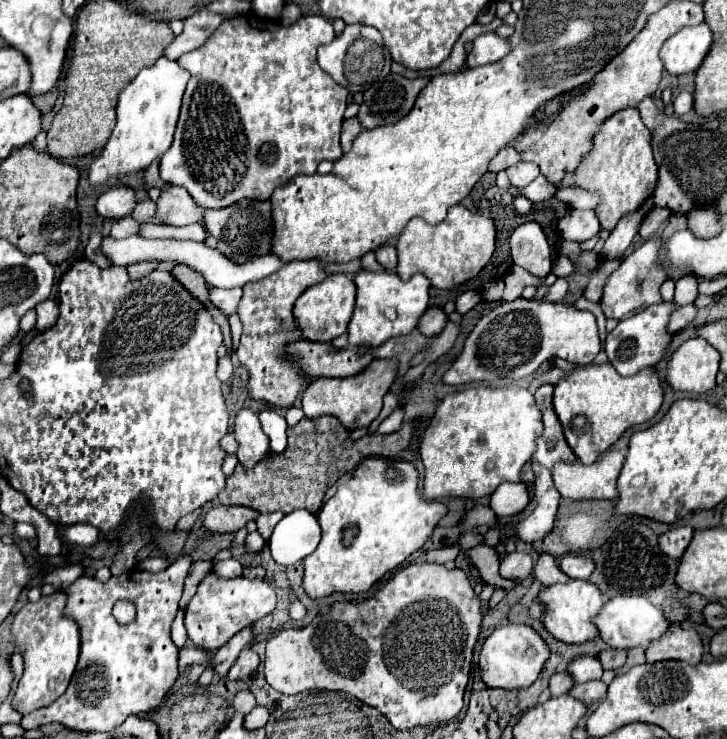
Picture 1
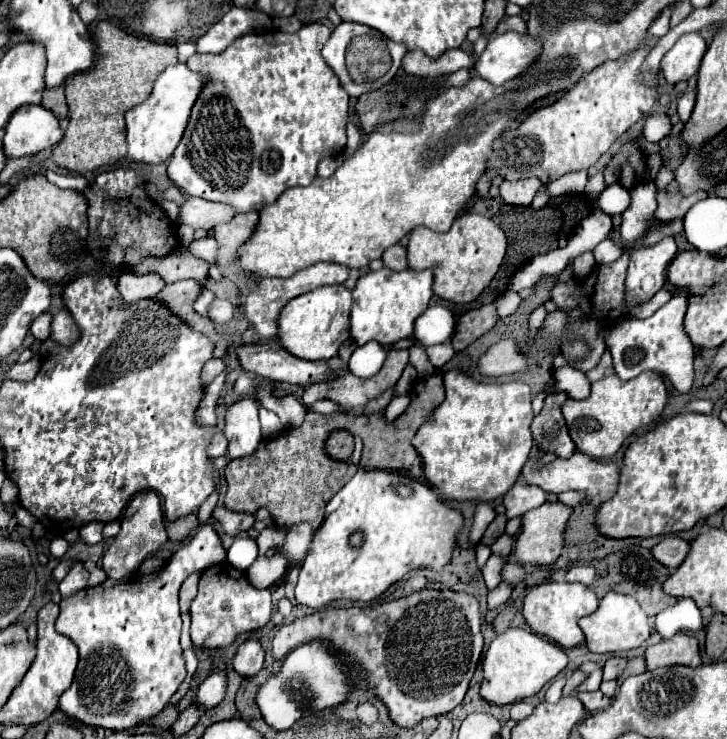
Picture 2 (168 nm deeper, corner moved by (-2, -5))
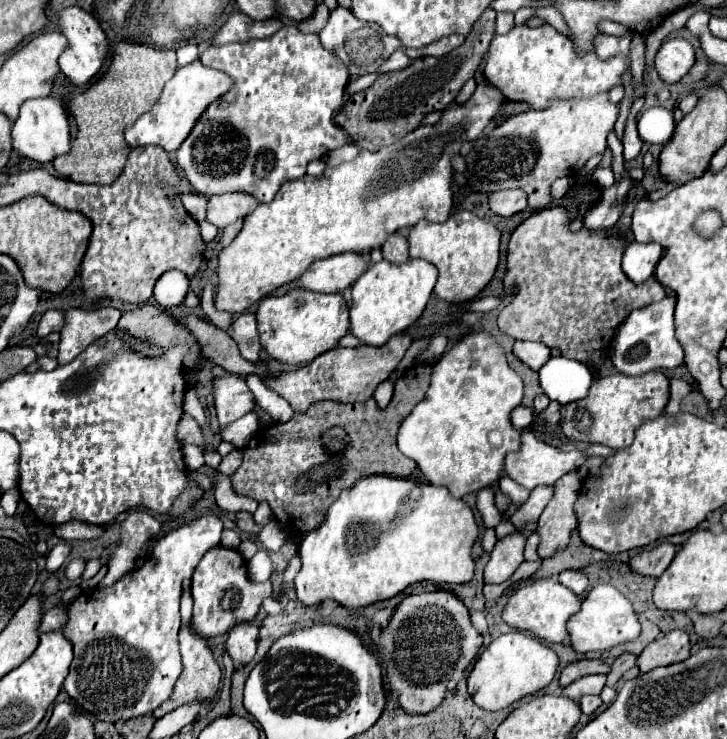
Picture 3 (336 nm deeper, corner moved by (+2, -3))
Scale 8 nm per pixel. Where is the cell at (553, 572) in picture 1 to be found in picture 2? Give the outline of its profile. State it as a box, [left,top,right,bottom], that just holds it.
[514,503,572,567]

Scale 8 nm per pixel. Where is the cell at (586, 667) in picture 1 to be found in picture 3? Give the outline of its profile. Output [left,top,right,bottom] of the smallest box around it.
[562,675,606,701]

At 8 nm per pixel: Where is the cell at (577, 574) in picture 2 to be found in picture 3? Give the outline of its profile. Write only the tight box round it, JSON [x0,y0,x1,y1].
[558,571,588,595]

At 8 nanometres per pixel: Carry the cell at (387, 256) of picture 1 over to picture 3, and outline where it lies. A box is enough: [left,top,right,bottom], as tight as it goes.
[382,233,408,263]

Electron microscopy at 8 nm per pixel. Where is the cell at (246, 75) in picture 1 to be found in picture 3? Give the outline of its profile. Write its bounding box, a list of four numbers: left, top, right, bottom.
[176,27,348,203]

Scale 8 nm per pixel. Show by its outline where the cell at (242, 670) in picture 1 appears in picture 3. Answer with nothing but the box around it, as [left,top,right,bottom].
[226,623,258,665]

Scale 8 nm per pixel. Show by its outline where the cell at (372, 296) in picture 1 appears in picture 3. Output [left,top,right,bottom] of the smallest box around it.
[350,259,438,345]

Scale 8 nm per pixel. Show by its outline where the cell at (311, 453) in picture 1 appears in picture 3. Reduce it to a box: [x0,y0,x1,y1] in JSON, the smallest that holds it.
[232,363,430,533]

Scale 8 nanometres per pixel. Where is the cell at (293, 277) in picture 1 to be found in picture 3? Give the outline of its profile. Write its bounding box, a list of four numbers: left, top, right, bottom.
[292,253,370,293]

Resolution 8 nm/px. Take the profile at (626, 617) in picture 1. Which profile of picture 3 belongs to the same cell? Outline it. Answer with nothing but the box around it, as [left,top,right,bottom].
[566,585,640,653]

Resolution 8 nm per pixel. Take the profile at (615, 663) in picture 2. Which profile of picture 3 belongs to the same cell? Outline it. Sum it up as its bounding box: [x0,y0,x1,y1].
[608,653,636,687]

